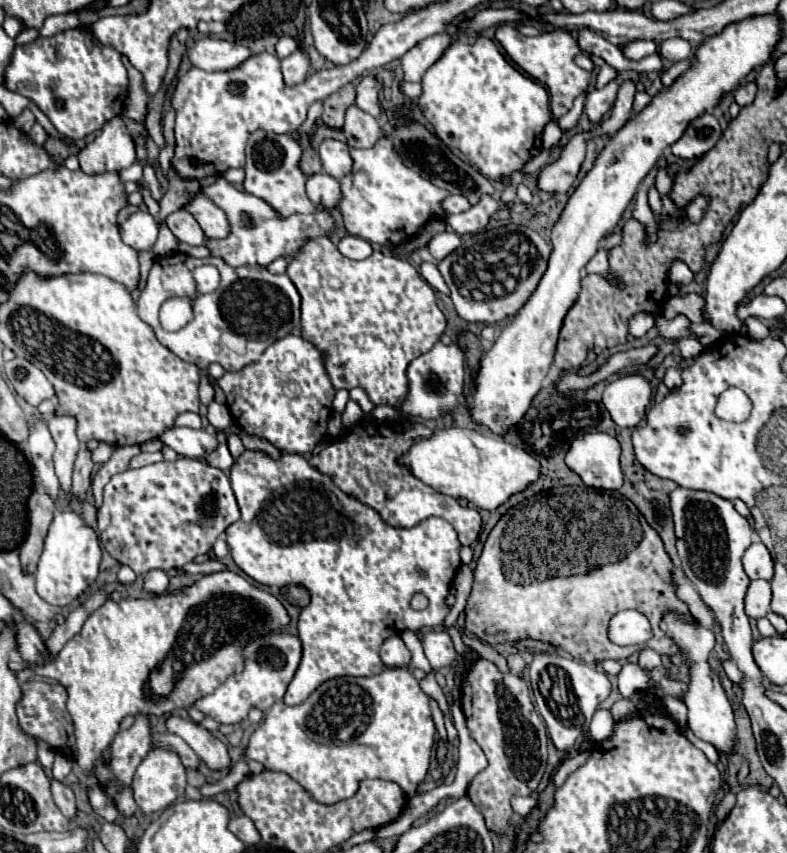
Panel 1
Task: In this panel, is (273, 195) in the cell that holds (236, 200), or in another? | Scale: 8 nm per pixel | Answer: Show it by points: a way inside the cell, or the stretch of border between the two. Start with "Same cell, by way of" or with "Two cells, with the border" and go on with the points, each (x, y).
Two cells, with the border (241, 187), (242, 191), (247, 192), (247, 194), (252, 194), (264, 200), (281, 218), (288, 218), (293, 214), (314, 214), (318, 209)

